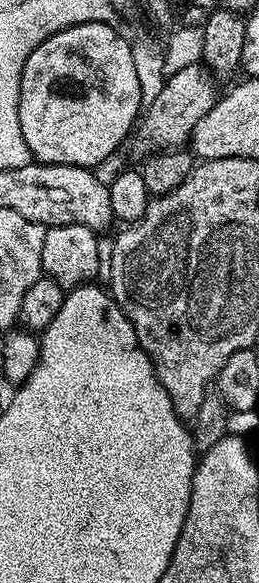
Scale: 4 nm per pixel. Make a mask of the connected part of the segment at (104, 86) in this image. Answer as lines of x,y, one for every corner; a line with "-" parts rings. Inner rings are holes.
107,22
74,24
71,28
66,28
49,38
45,38
45,42
41,42
41,46
37,46
37,50
33,50
33,54
29,54
29,58
25,62
23,73
19,79
19,121
21,122
21,134
25,134
25,142
29,146
32,157
38,163
72,164
78,168
94,169
96,166
102,164
105,158
109,158
109,154
120,151
124,147
122,145
123,139
130,132
132,135
133,129
137,124
137,119
141,114
141,87
137,80
136,67
133,64
133,54
131,53
132,41
130,39
126,40
123,36
118,36
110,28
111,26

